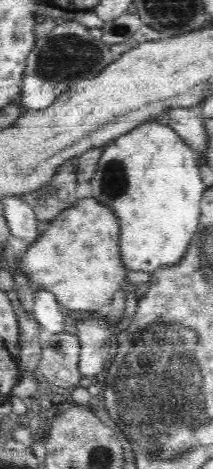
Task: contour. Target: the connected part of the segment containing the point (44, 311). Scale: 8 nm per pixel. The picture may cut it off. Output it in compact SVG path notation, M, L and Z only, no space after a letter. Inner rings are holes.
M38 290L34 296L34 314L40 328L45 328L52 334L61 334L65 331L63 310L56 301L55 295L48 290Z

